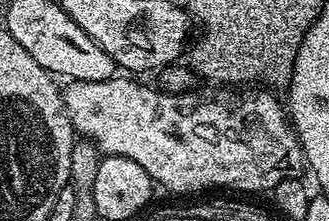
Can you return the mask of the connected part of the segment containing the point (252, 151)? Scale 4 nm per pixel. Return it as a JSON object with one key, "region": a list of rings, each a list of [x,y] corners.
{"region":[[[114,78],[111,80],[104,80],[103,82],[83,82],[82,80],[75,80],[69,83],[66,83],[63,88],[63,99],[65,102],[65,112],[69,115],[69,121],[73,123],[73,130],[74,133],[78,137],[84,138],[89,140],[93,143],[98,150],[98,153],[107,155],[107,156],[118,156],[119,158],[131,158],[131,162],[139,162],[139,166],[143,166],[143,170],[147,170],[147,174],[149,175],[154,182],[158,185],[161,184],[165,188],[170,188],[173,192],[197,192],[193,194],[201,194],[204,188],[234,188],[234,193],[237,194],[249,194],[245,192],[265,192],[268,193],[276,184],[279,182],[283,182],[284,180],[288,180],[290,178],[296,177],[298,175],[297,172],[300,168],[303,168],[303,153],[301,150],[301,142],[297,139],[297,133],[291,123],[290,117],[287,115],[286,109],[283,107],[282,101],[281,104],[279,101],[276,100],[274,93],[272,91],[266,90],[264,87],[261,86],[249,86],[246,87],[244,90],[217,90],[217,93],[214,96],[208,96],[205,92],[197,92],[198,90],[190,90],[187,92],[166,92],[164,90],[158,90],[156,87],[148,88],[145,84],[136,84],[136,79],[133,78],[125,78],[129,80],[120,80],[120,78]]]}

